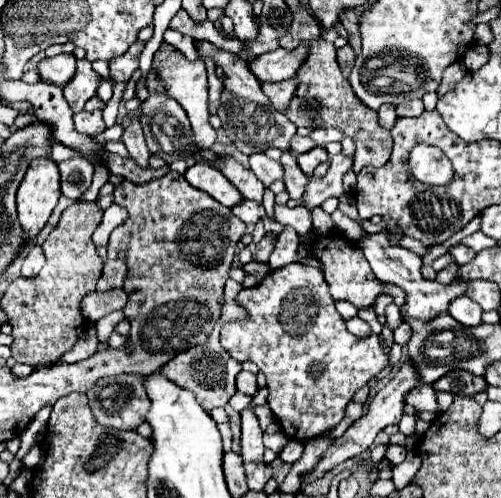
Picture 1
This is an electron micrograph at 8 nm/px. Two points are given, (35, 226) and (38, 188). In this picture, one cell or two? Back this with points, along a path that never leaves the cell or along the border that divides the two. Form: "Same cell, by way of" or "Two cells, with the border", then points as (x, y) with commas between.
Same cell, by way of (34, 207)

